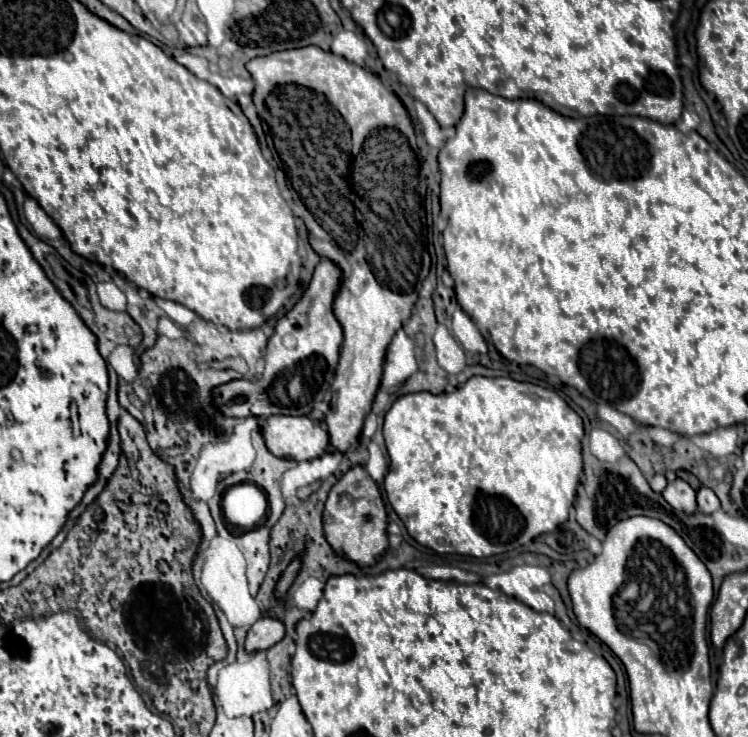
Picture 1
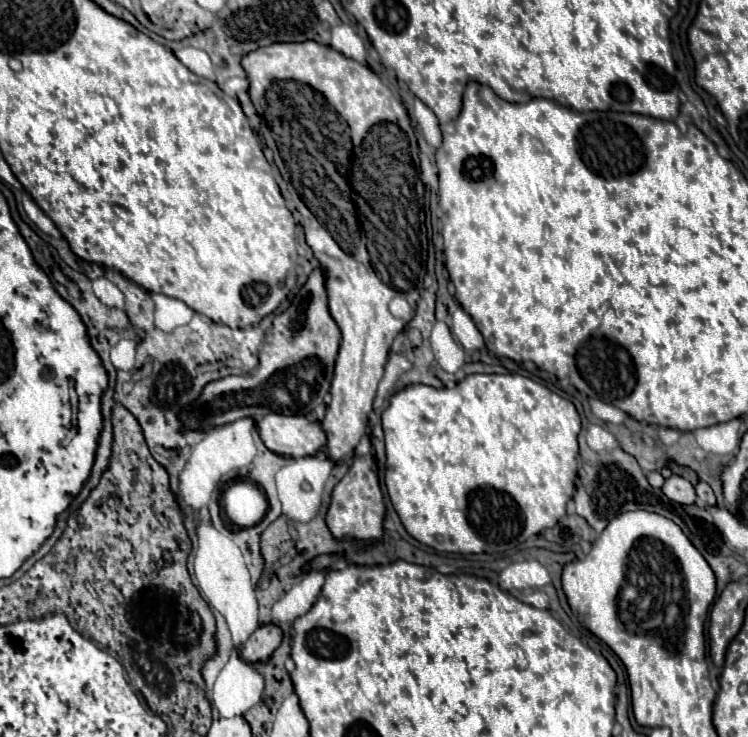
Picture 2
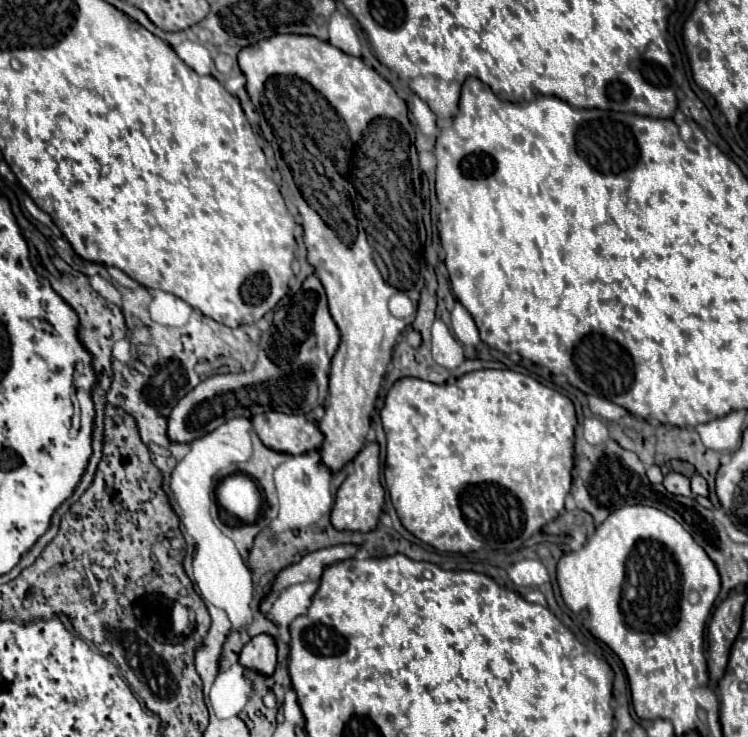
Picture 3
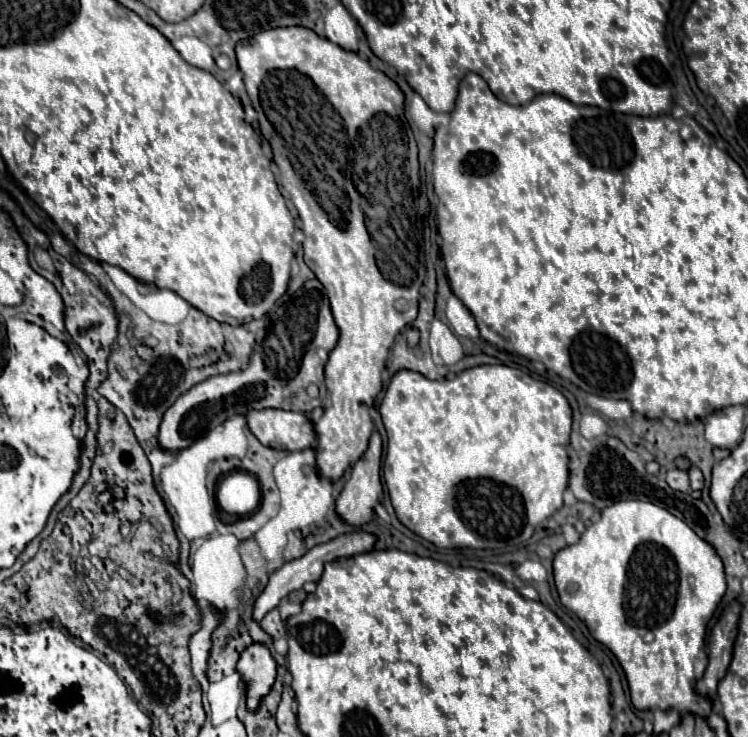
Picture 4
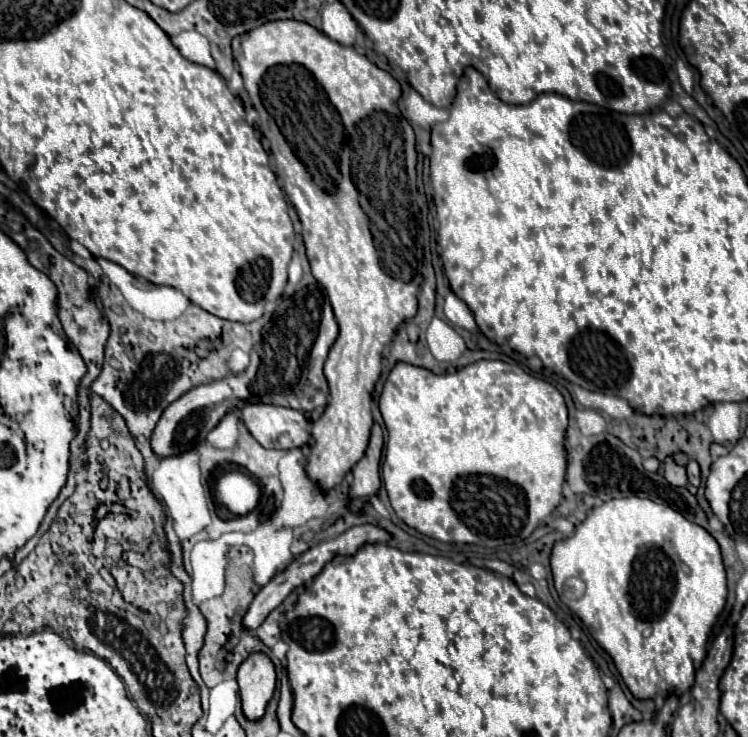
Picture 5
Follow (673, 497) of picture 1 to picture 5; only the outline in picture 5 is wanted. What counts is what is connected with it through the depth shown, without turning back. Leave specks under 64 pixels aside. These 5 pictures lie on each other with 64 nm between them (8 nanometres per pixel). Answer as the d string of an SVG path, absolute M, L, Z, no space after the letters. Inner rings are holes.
M666 458L664 462L664 476L672 486L680 486L686 488L688 486L688 476L686 476L686 468L678 466L672 458Z

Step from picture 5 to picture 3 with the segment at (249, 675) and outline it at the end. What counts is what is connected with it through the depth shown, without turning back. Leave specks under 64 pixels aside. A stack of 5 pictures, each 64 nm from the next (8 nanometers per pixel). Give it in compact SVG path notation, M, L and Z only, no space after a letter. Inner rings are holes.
M270 634L254 636L248 644L244 644L240 652L240 664L270 676L276 668L276 640Z

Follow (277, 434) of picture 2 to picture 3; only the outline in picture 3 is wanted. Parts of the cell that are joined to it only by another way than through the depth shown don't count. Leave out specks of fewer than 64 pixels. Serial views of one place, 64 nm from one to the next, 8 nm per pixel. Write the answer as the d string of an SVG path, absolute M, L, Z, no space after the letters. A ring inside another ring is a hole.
M266 412L254 416L252 426L268 448L292 456L318 450L324 442L324 434L318 430L318 424L308 420L304 414Z

